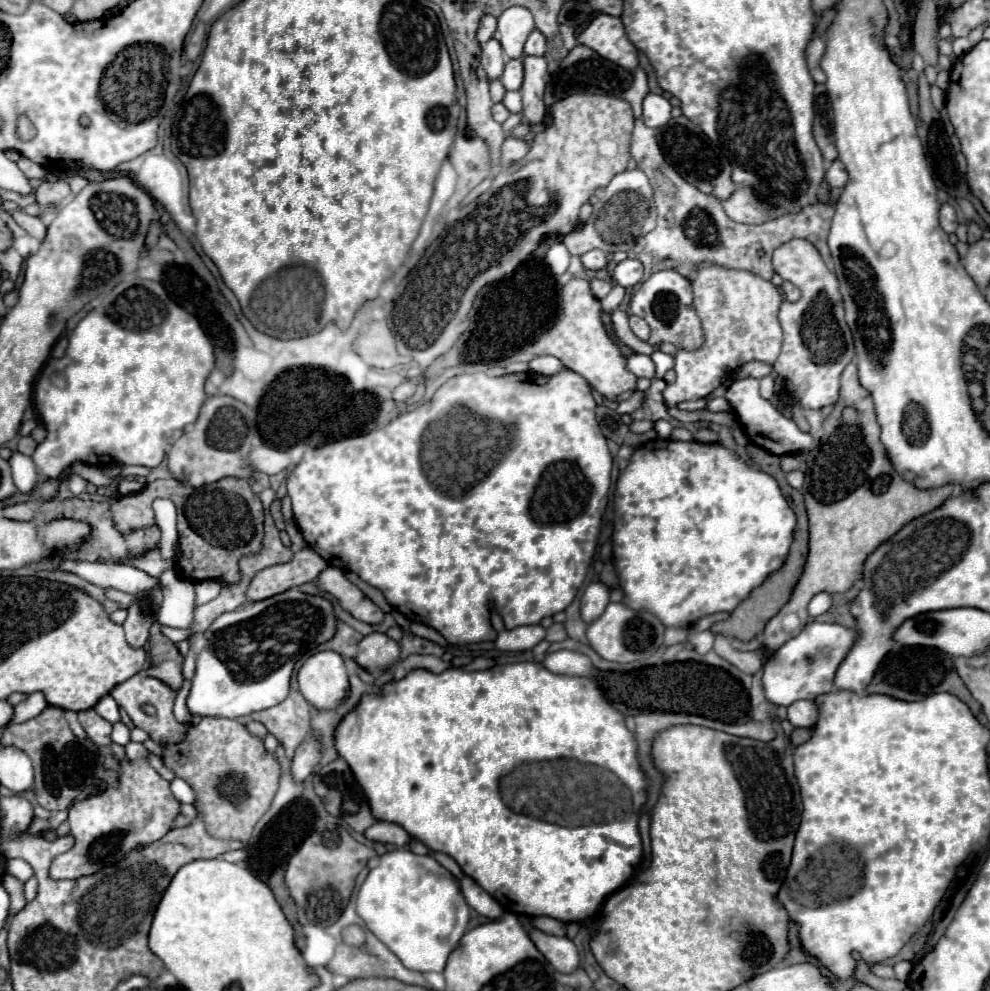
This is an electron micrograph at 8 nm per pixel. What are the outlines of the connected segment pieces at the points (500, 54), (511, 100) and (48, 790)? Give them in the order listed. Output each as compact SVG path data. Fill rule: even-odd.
M491 38L491 40L485 42L481 48L483 48L483 54L481 54L481 66L483 66L483 70L487 72L489 80L499 78L501 72L503 72L505 60L507 60L507 58L505 58L505 52L503 52L503 48L501 48L501 44L499 44L495 38Z
M505 92L503 104L507 106L509 112L521 112L521 94L519 92Z
M47 706L39 716L23 722L13 724L3 732L1 738L3 746L17 746L25 754L29 754L35 770L35 794L39 806L45 810L57 812L67 810L73 800L79 796L79 792L91 782L91 776L99 762L99 750L91 740L77 738L69 722L65 718L65 710L57 706Z

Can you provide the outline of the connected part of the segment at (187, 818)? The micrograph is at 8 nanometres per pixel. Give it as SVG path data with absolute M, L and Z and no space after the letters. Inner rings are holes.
M183 804L181 812L179 812L177 820L175 820L175 826L179 826L179 828L181 826L189 826L195 818L197 818L197 808L191 806L191 804Z

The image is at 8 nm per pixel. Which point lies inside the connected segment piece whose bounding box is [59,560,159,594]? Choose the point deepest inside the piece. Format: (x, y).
(105, 574)

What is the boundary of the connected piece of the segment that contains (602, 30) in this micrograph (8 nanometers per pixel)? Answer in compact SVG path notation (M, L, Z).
M609 14L595 16L589 26L577 36L577 42L589 46L599 56L621 66L627 72L633 72L639 66L637 48L629 42L625 28L619 18Z

